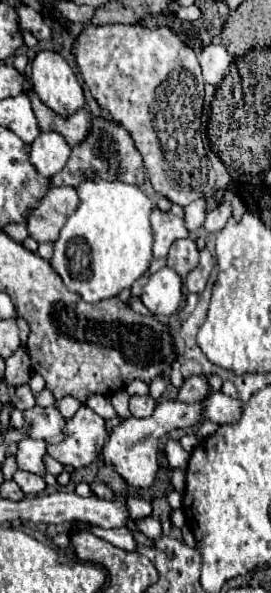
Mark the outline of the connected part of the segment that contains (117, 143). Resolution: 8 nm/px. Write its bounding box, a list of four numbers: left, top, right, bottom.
[52,117,146,187]

